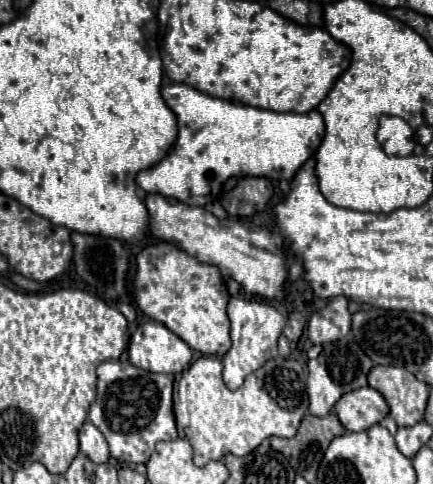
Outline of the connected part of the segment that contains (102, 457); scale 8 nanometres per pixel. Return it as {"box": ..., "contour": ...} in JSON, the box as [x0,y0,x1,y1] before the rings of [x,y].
{"box":[79,420,109,464],"contour":[[[89,420],[79,428],[79,444],[81,444],[81,452],[87,454],[89,460],[93,460],[95,464],[103,464],[109,460],[107,440]]]}

